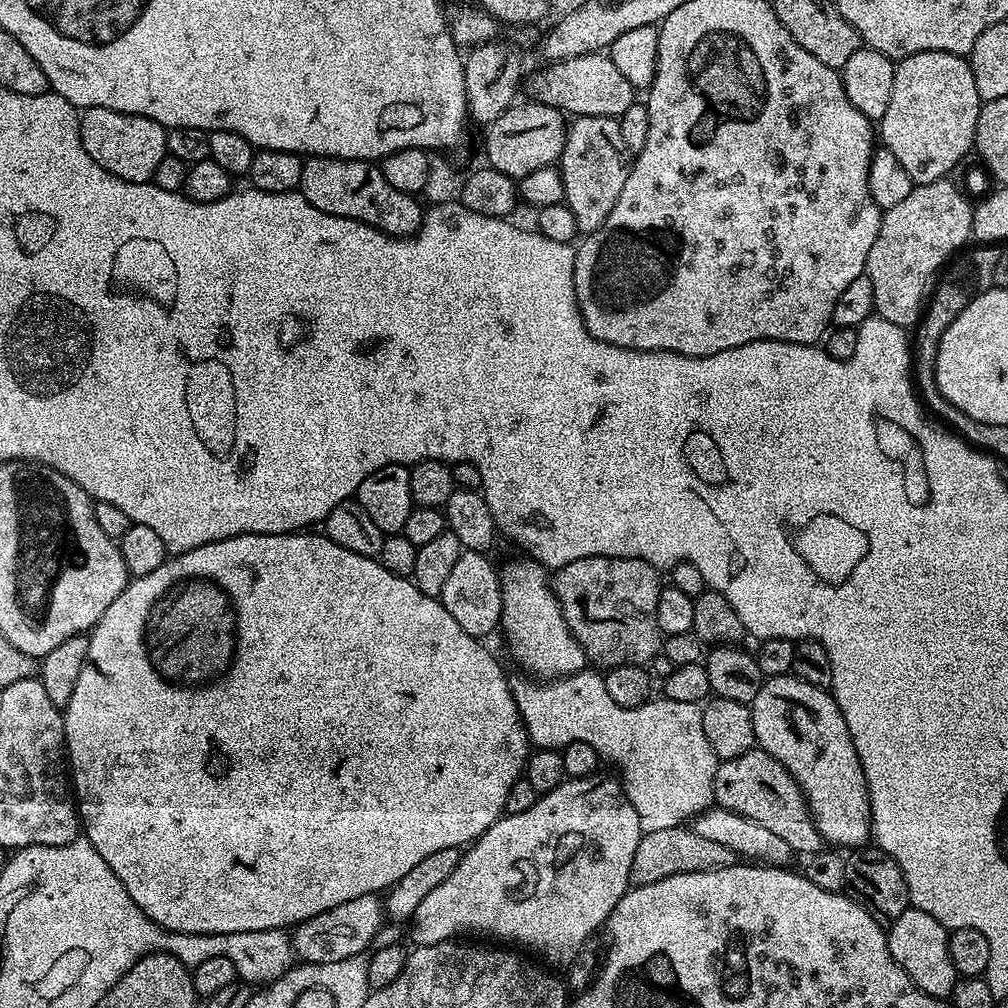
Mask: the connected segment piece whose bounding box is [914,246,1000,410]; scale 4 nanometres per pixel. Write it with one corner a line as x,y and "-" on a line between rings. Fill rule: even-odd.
976,246
973,252
967,252
957,255
947,271
939,277
924,309
924,315
920,317
920,323
914,328
914,384
923,407
928,410
932,407
932,400
940,400
942,396
936,381
938,342
942,334
946,334
950,322
954,322
954,318
958,318
958,314
962,314
962,310
966,310
966,306
970,306
970,302
978,298
978,294
993,287
994,262
998,262
999,251
992,246

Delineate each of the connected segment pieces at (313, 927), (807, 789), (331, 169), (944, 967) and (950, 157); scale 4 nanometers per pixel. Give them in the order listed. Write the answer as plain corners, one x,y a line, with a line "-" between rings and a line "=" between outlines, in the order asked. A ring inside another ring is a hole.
379,895
350,898
350,902
342,902
342,906
334,906
306,922
295,925
291,933
292,951
295,959
305,964
342,962
342,958
367,953
385,924
386,908
=
791,674
770,676
750,707
758,747
782,762
798,782
823,839
847,850
867,845
872,835
872,811
866,774
831,691
810,686
=
313,156
304,160
302,170
302,182
298,189
301,196
310,202
318,210
326,214
334,214
342,218
350,218
362,222
371,228
377,228
387,236
399,236
401,238
411,238
416,235
420,228
420,223
424,220
425,209
420,208
420,204
415,195
411,192
394,190
386,178
382,178
382,170
371,160
339,160
329,156
=
911,906
905,912
898,914
898,918
887,929
890,954
902,970
926,994
937,998
951,997
958,979
958,973
954,962
950,958
950,946
948,945
949,929
945,928
938,918
930,918
926,910
918,910
=
915,52
904,57
903,60
896,64
896,73
894,74
894,90
890,90
890,106
886,106
886,114
878,121
878,136
882,139
883,147
890,150
890,154
894,154
894,158
898,158
898,162
902,162
902,166
906,170
906,174
910,174
913,185
925,184
926,182
934,182
935,180
943,180
949,175
948,171
963,158
969,151
973,151
976,143
976,123
978,122
978,114
981,106
980,95
978,94
978,86
974,86
974,74
972,73
971,63
963,56
955,56
949,52

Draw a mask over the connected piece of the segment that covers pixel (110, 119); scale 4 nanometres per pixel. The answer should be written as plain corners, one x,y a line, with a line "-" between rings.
90,108
80,116
80,137
86,154
102,170
135,184
149,183
154,170
158,170
158,162
168,155
168,134
158,122
105,108

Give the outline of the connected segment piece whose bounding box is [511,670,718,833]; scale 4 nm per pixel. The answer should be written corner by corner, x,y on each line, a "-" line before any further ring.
596,670
576,672
563,678
548,678
543,682
520,674
517,680
511,681
511,686
512,697
528,731
529,745
537,749
562,750
570,742
586,742
586,746
594,746
601,761
608,763
609,760
620,767
618,776
624,785
626,798
630,798
630,806
634,806
638,814
641,833
679,828
713,807
714,774
718,761
714,750
710,750
710,742
706,742
706,730
702,730
701,705
652,698
642,706
623,708
614,702
614,698
610,698
603,675

